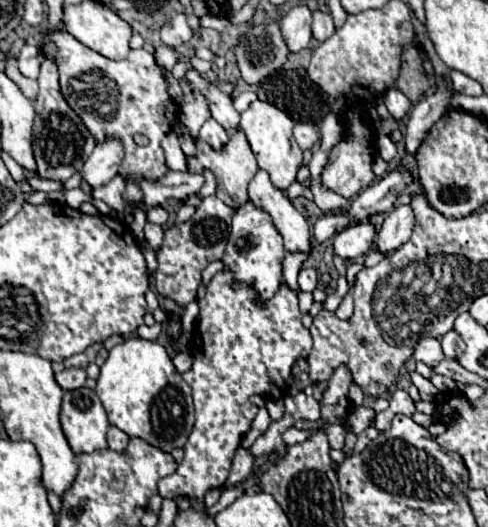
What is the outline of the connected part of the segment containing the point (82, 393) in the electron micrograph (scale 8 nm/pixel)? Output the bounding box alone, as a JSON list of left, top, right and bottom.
[61,387,109,453]

